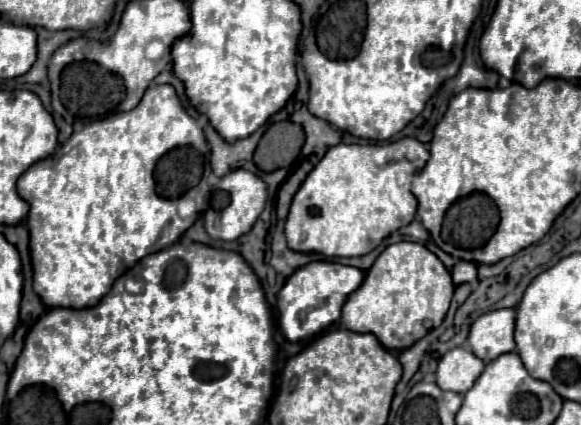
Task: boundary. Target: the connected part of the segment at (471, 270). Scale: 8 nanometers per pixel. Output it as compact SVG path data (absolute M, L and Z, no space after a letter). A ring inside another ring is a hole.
M458 261L452 267L452 279L454 285L462 285L462 283L470 283L476 279L476 265L470 261Z

